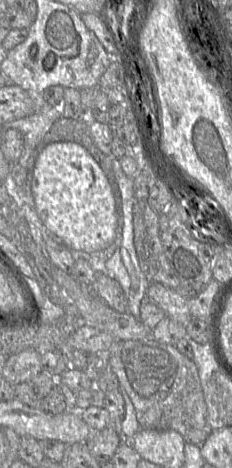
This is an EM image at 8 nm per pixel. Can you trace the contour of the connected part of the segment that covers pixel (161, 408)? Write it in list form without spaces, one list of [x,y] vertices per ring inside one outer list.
[[[150,336],[138,340],[115,340],[106,353],[108,367],[131,399],[140,428],[175,430],[186,443],[201,446],[210,434],[207,407],[198,368],[192,358]]]

